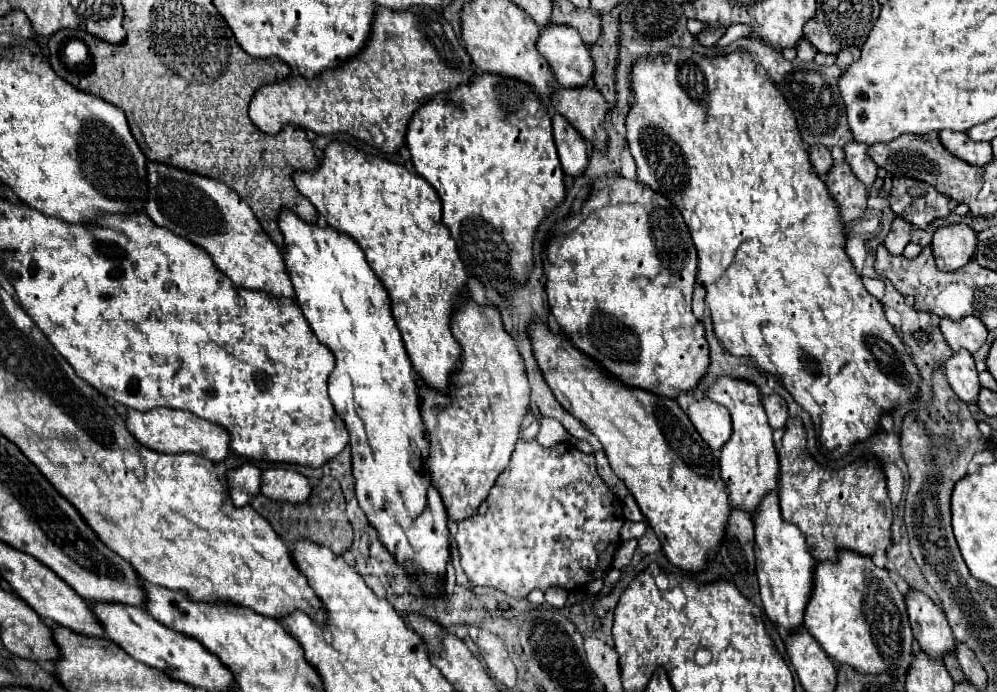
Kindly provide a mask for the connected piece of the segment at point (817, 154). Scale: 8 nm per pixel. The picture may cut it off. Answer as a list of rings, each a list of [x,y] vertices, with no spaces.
[[[813,146],[813,148],[809,148],[809,160],[811,160],[813,170],[817,172],[817,176],[825,176],[827,170],[831,168],[831,164],[833,164],[831,152],[825,146]]]

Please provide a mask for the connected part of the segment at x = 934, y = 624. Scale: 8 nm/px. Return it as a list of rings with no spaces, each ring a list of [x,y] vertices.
[[[909,590],[905,598],[913,636],[921,650],[933,660],[943,660],[943,656],[953,654],[955,636],[947,624],[945,614],[923,592]]]

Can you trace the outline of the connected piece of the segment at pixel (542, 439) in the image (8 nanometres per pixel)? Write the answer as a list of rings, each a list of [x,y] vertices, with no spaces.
[[[543,418],[541,420],[541,430],[537,434],[537,440],[539,440],[541,446],[549,448],[549,446],[555,446],[559,442],[565,442],[567,438],[569,438],[569,434],[565,432],[565,428],[561,424],[557,424],[551,418]]]

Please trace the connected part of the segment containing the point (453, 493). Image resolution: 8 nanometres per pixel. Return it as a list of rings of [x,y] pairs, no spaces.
[[[465,300],[465,304],[457,308],[451,316],[451,332],[455,340],[463,346],[463,356],[459,372],[451,378],[449,394],[431,390],[421,380],[419,388],[425,396],[425,400],[421,402],[421,418],[427,428],[427,438],[431,442],[431,454],[427,460],[429,474],[433,486],[441,492],[441,498],[449,512],[449,520],[461,522],[463,518],[473,516],[477,512],[479,504],[487,498],[489,490],[493,488],[497,476],[509,464],[511,452],[519,438],[521,420],[529,410],[529,382],[515,340],[505,332],[501,316],[495,308],[479,306],[473,300]]]

